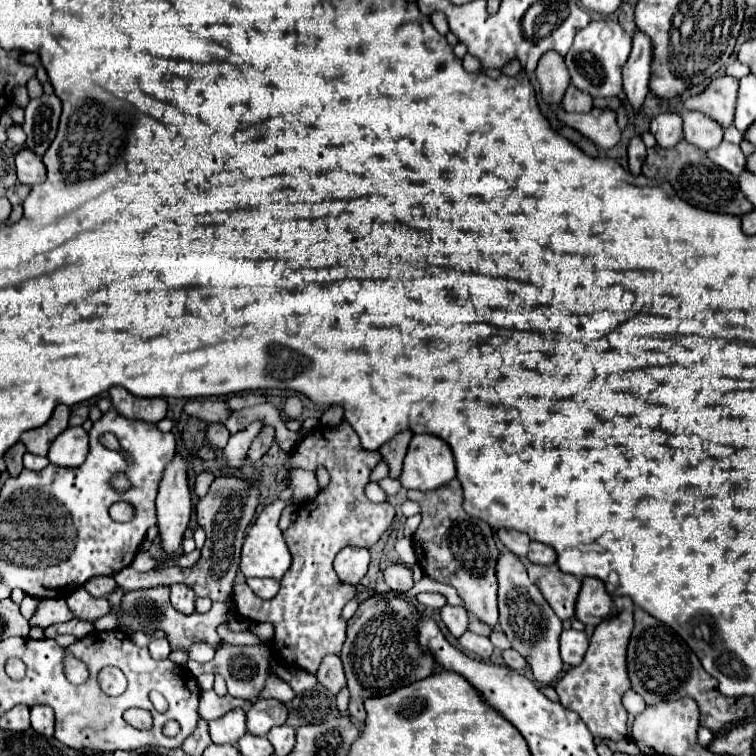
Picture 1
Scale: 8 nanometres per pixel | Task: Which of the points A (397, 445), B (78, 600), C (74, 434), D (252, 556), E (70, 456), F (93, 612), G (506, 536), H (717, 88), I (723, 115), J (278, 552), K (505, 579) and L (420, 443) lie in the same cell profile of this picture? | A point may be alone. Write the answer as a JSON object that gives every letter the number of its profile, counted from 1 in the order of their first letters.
{"A":1,"B":2,"C":3,"D":4,"E":3,"F":2,"G":5,"H":6,"I":6,"J":4,"K":7,"L":8}

